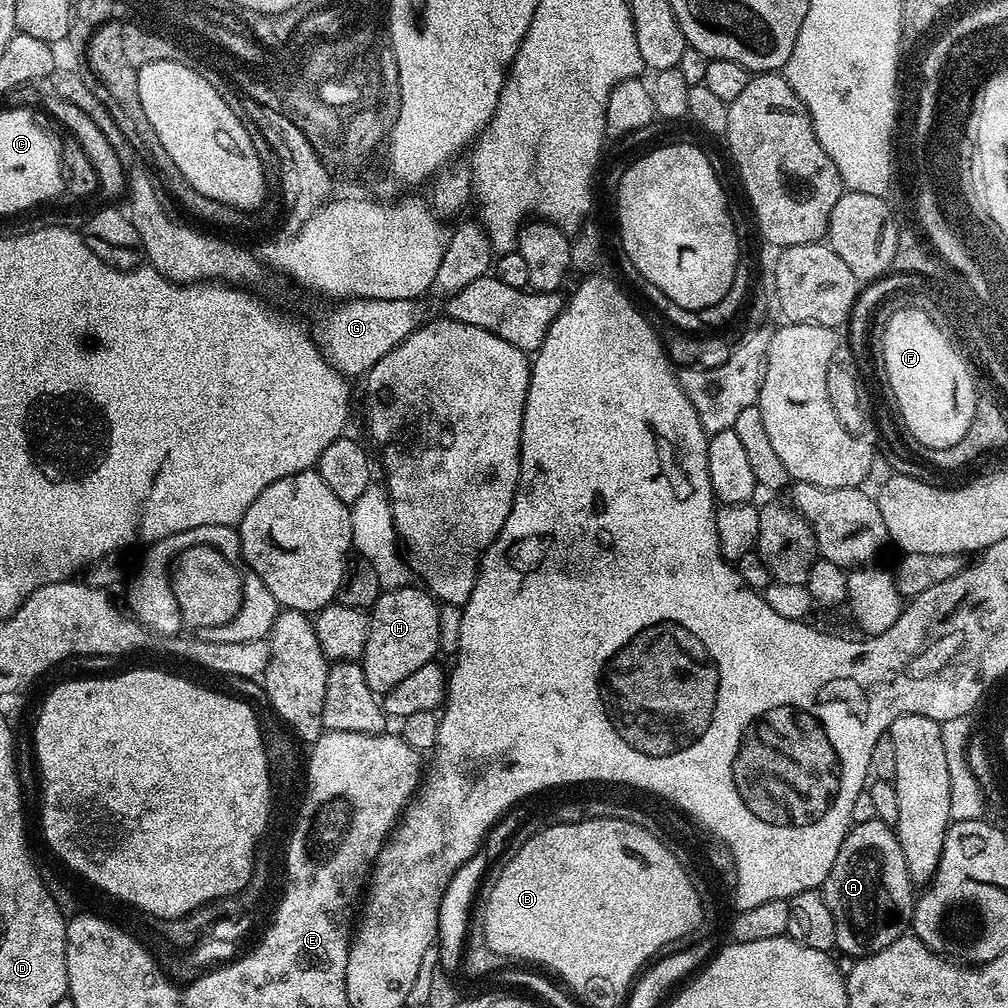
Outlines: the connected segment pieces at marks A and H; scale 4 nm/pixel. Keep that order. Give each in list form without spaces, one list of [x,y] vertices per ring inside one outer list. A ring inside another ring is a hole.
[[[874,819],[853,824],[848,829],[846,838],[838,850],[838,858],[834,858],[834,866],[830,874],[823,877],[822,884],[824,897],[830,906],[830,914],[834,914],[836,948],[841,953],[855,958],[869,956],[878,950],[886,950],[890,942],[909,931],[914,907],[914,885],[906,870],[906,858],[902,854],[902,846],[896,833],[882,821]]]
[[[405,586],[381,591],[370,609],[368,637],[362,665],[366,685],[375,694],[383,694],[398,686],[402,678],[414,674],[418,666],[426,666],[437,659],[441,605],[423,587]]]

